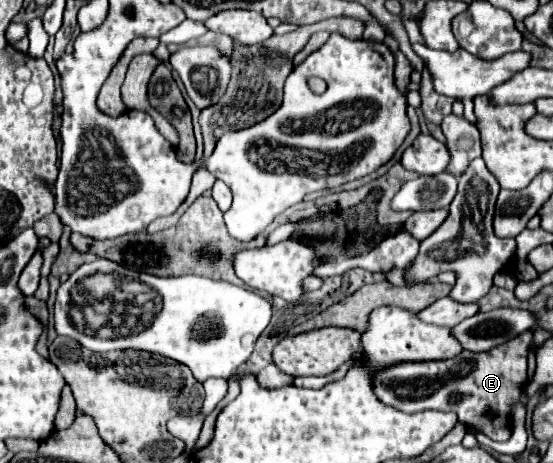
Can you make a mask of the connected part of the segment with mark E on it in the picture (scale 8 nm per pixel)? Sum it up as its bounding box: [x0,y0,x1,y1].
[374,328,536,442]

